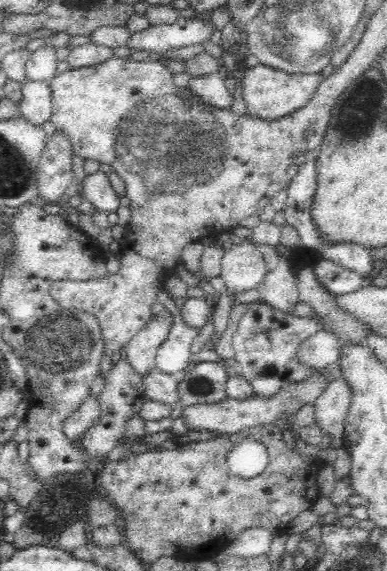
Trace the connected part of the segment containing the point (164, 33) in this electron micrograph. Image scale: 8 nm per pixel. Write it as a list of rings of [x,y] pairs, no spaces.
[[[180,16],[172,24],[150,25],[140,32],[130,34],[130,40],[126,46],[132,52],[146,50],[146,52],[164,54],[171,48],[202,44],[210,40],[212,30],[215,29],[211,20],[204,22],[197,17]]]

